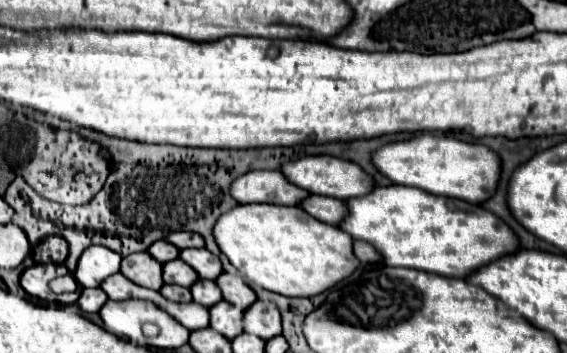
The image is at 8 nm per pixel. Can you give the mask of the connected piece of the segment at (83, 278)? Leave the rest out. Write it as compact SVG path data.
M90 246L80 256L74 278L82 288L98 288L108 276L120 272L120 260L122 258L110 248Z

